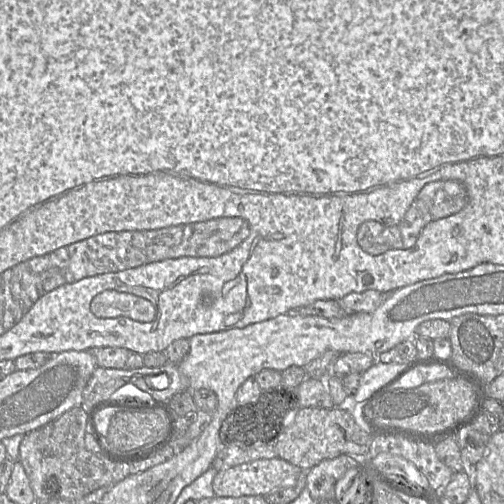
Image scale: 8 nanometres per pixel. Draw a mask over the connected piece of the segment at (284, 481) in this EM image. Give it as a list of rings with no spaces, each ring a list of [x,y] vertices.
[[[279,457],[258,459],[217,472],[212,487],[217,497],[264,496],[275,489],[295,485],[303,470]]]

